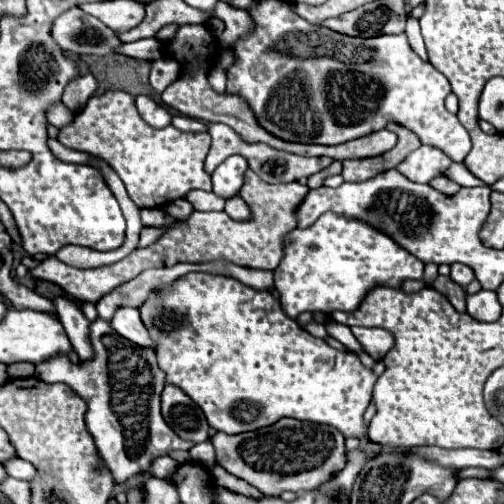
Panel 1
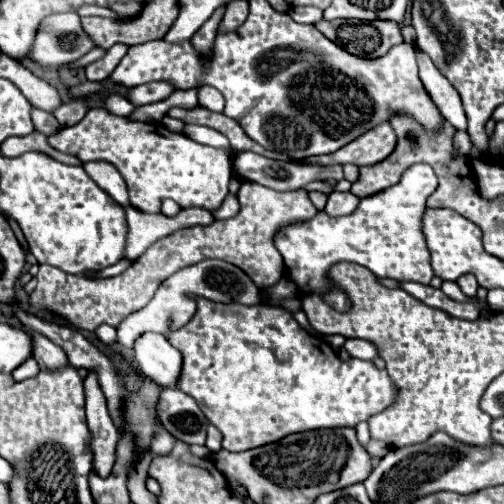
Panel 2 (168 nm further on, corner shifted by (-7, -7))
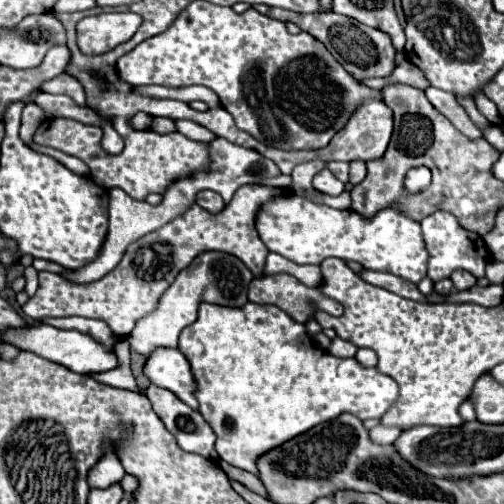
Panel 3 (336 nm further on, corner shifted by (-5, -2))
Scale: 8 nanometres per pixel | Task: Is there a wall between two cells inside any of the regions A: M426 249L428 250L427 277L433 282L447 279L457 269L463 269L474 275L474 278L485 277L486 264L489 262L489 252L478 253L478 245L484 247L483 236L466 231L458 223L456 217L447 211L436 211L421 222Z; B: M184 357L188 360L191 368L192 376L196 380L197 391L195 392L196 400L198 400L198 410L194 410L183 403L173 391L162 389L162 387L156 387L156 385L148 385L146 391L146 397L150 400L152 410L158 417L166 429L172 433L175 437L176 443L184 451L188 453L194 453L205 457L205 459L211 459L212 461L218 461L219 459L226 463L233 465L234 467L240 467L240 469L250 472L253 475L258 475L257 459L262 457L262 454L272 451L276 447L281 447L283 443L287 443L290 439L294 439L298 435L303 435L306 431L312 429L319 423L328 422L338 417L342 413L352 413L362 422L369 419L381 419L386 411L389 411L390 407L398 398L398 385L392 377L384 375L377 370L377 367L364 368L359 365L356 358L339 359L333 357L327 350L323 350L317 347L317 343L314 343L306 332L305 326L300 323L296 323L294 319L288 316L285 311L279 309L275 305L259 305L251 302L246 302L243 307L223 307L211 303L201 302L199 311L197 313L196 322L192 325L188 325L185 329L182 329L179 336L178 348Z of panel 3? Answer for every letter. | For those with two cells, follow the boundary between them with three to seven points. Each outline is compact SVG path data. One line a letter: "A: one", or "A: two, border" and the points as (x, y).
A: one
B: two, border (196, 410), (213, 430), (215, 436), (214, 450), (219, 458)

